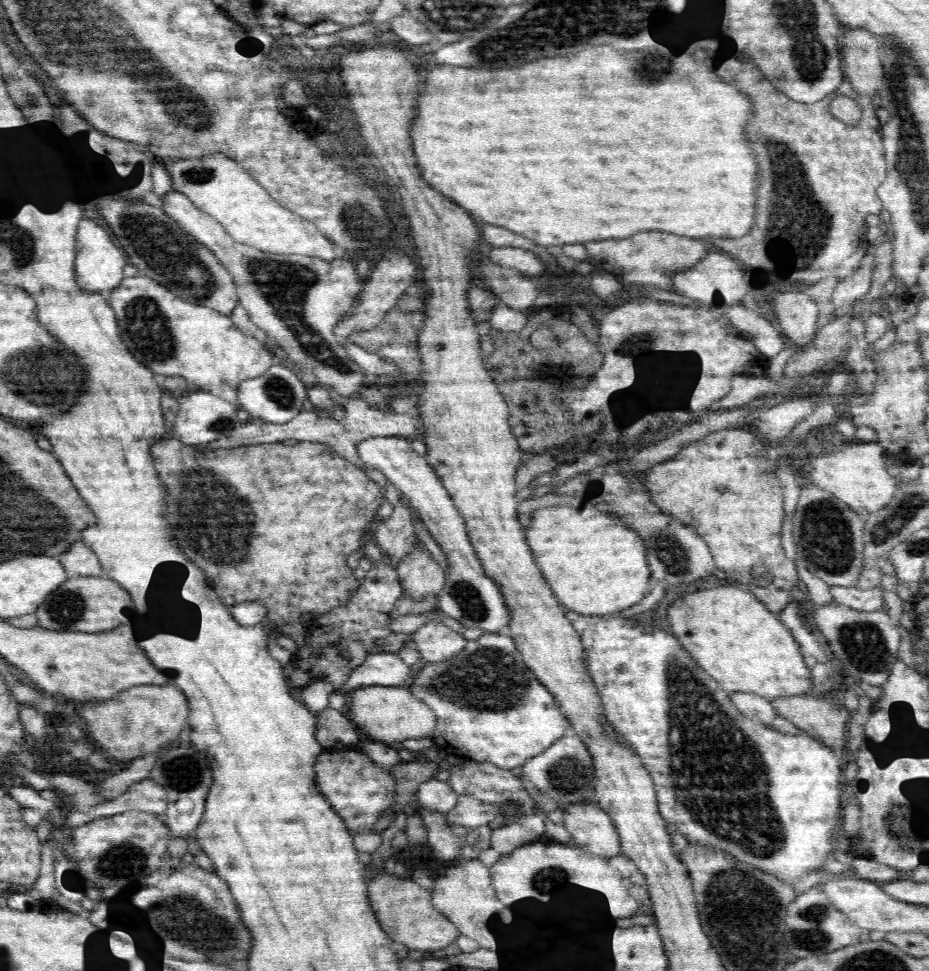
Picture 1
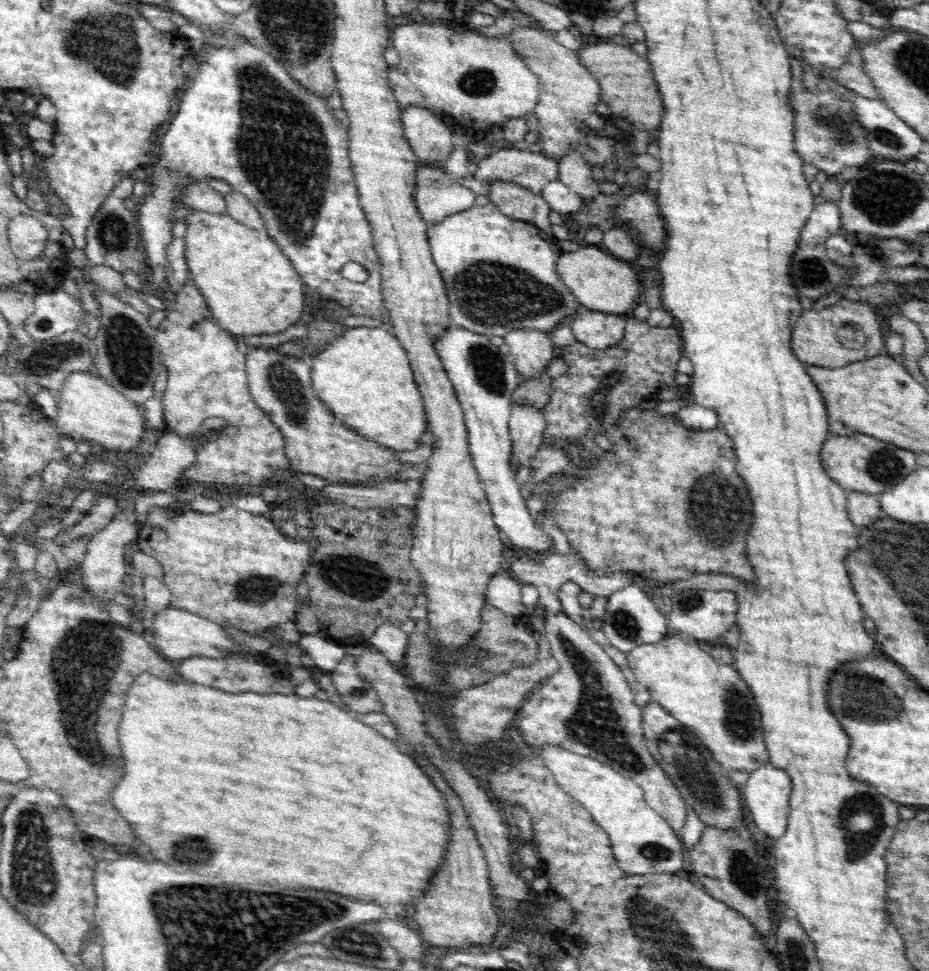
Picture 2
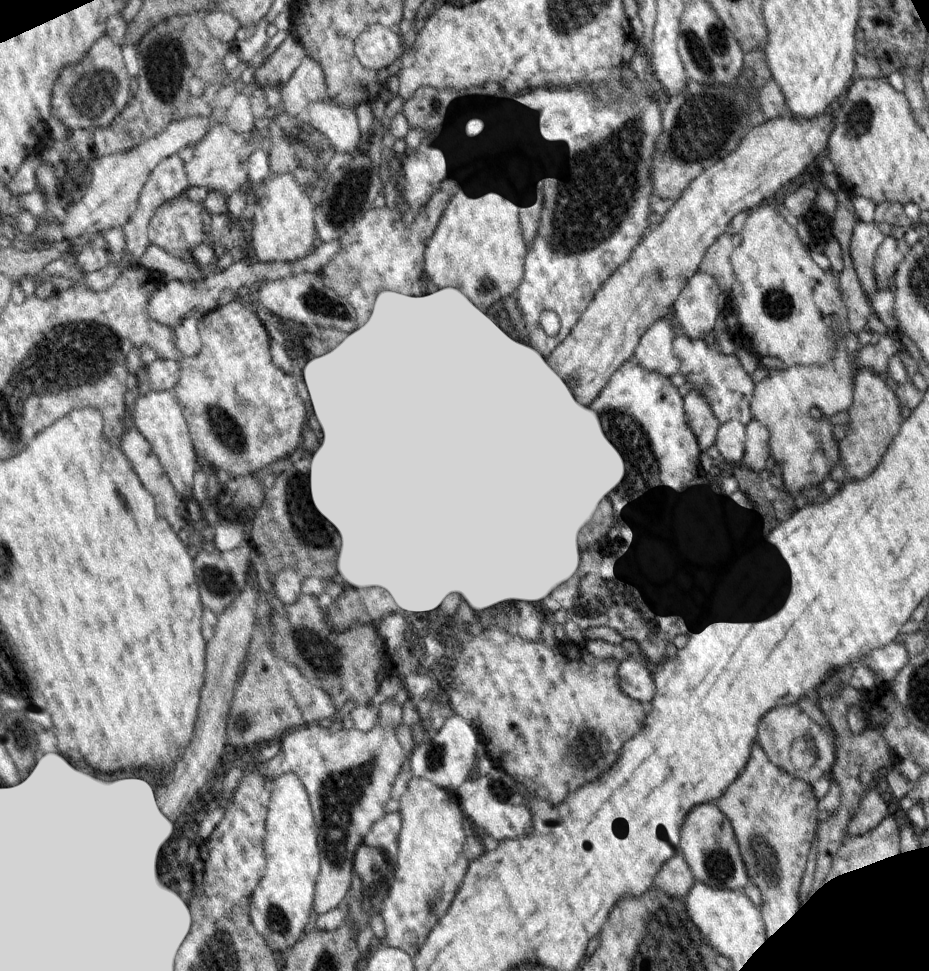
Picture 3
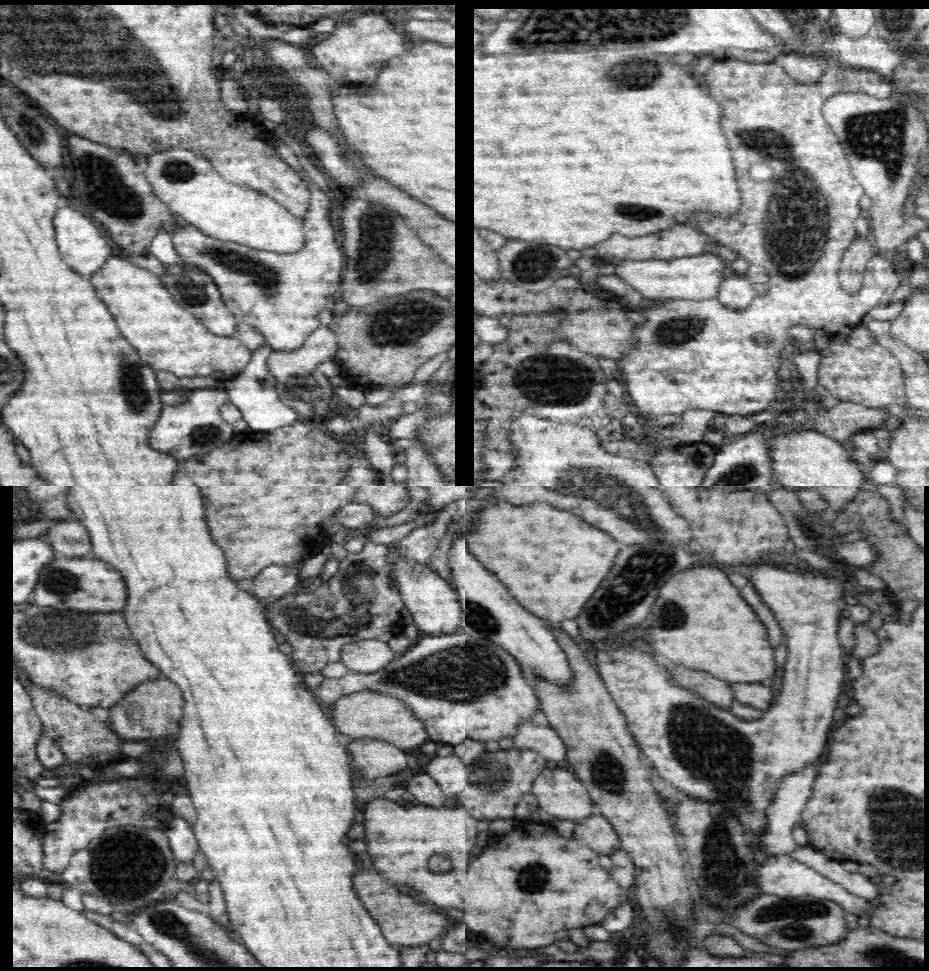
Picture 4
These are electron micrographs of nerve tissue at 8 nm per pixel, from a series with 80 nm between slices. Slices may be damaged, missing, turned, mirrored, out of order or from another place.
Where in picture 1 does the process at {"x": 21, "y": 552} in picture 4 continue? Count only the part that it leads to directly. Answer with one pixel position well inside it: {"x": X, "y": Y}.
{"x": 13, "y": 590}

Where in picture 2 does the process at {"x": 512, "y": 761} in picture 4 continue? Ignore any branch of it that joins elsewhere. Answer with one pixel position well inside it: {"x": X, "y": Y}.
{"x": 527, "y": 169}

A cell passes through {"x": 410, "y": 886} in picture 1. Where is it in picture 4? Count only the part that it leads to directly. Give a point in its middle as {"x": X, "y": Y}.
{"x": 404, "y": 922}

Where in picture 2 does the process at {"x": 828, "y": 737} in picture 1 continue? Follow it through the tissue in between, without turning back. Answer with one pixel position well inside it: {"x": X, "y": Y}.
{"x": 201, "y": 196}

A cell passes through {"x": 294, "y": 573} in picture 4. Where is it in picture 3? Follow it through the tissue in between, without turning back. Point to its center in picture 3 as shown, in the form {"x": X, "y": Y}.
{"x": 636, "y": 681}

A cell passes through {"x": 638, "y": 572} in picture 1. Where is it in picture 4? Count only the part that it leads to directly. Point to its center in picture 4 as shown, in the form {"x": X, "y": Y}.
{"x": 552, "y": 563}

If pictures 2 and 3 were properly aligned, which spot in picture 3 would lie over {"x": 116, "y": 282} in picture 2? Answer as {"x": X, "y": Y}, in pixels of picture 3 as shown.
{"x": 395, "y": 139}

